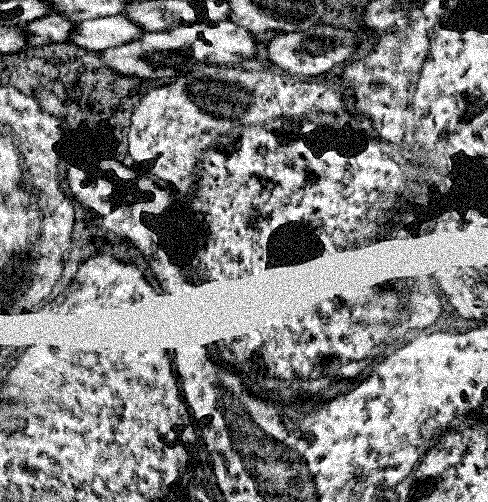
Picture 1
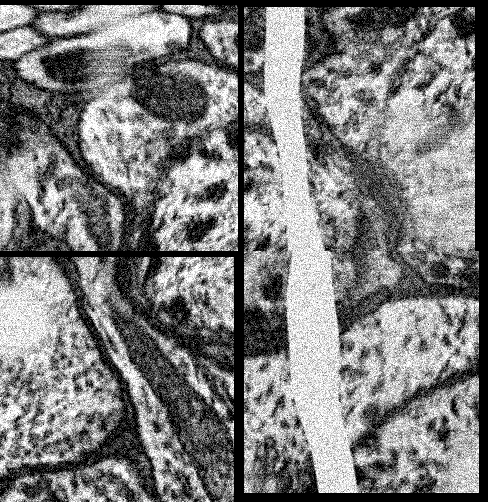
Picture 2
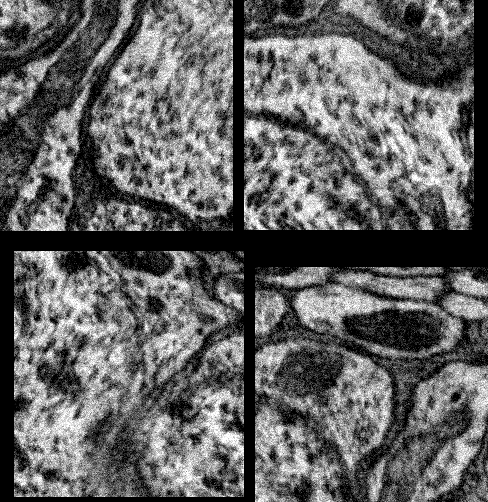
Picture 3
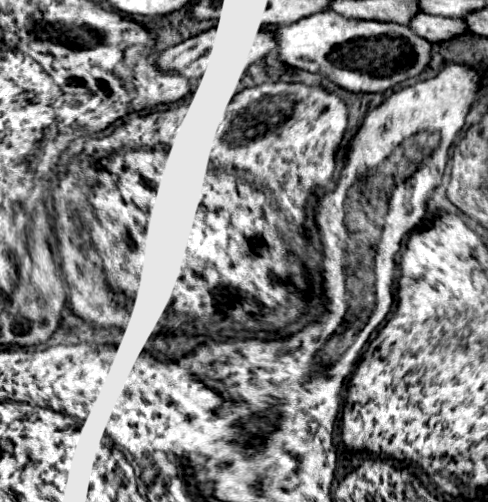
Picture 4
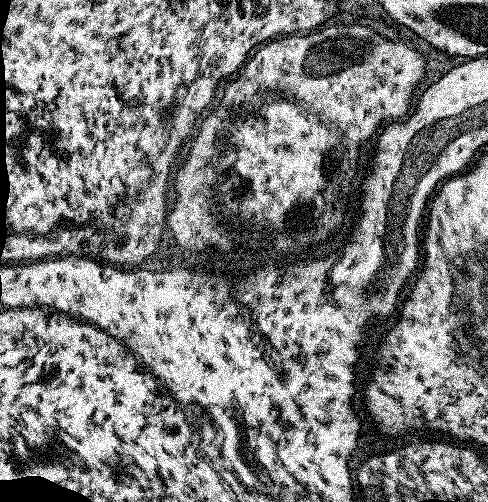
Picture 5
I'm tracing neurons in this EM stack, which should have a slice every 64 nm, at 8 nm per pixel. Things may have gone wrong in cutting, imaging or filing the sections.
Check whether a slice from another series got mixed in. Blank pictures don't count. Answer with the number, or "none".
none

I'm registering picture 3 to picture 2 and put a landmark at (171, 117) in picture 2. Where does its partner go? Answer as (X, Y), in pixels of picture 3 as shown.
(319, 385)

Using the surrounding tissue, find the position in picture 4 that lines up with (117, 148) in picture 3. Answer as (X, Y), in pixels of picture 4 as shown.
(375, 410)

